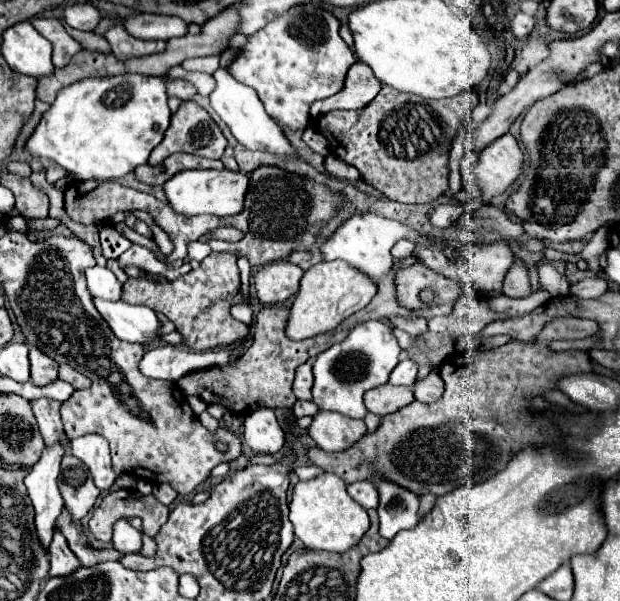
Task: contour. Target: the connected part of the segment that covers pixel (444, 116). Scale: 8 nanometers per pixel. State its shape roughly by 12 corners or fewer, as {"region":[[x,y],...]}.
{"region":[[383,86],[327,112],[335,156],[397,202],[449,190],[449,146],[479,102]]}

